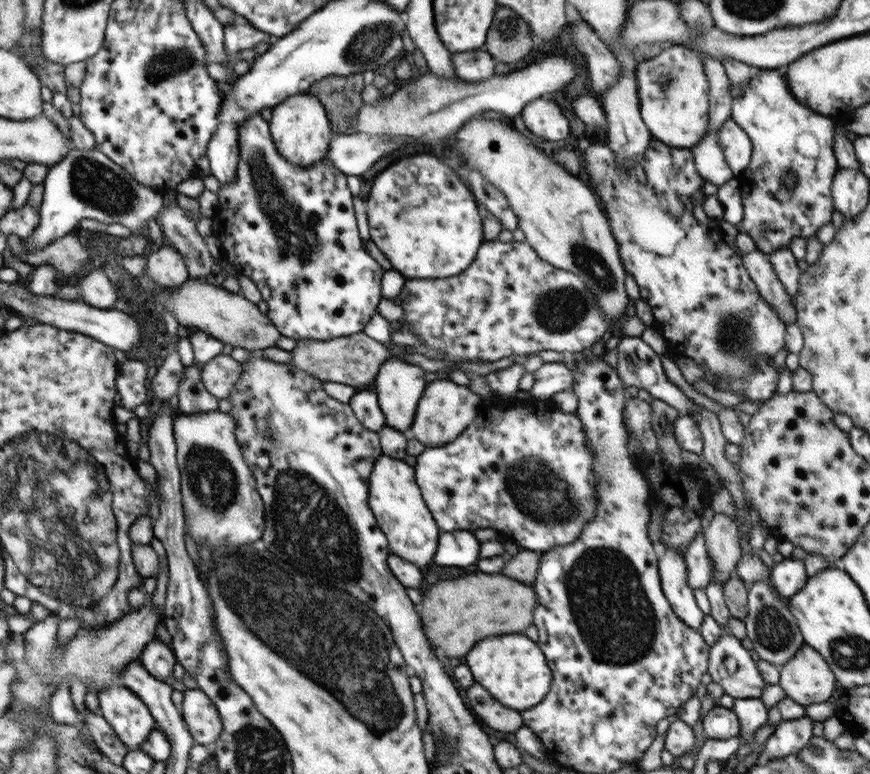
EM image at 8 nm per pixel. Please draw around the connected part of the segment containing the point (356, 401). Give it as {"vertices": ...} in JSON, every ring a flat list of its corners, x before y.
{"vertices":[[365,389,358,390,352,399,349,406,356,416,356,419,371,432,378,433,382,428,387,427,386,418,377,400,377,393]]}

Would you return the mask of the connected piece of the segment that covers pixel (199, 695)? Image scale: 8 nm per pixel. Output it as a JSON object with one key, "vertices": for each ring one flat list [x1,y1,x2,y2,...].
{"vertices":[[187,689,180,711,193,739,212,748,223,732,223,721,211,697,200,689]]}

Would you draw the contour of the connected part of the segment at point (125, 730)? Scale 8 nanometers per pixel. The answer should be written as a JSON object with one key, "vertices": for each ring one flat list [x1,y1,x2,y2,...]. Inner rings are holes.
{"vertices":[[112,685,98,693,100,714,129,751,138,750,156,728,144,700,131,689]]}

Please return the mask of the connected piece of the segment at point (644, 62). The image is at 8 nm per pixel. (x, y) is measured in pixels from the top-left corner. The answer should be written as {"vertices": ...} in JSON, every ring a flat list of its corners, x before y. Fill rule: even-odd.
{"vertices":[[675,44,666,50,647,51,637,67,642,120,651,136,674,148,691,149,707,135,709,125,709,82,697,52]]}

